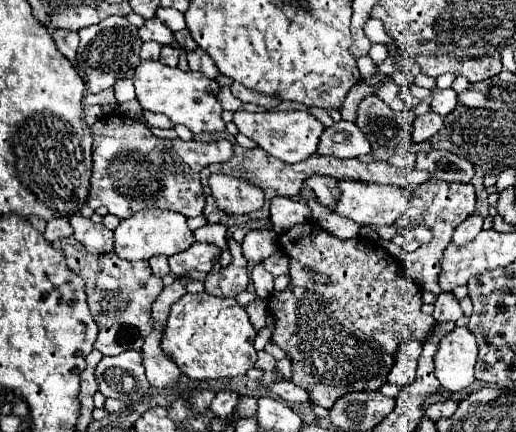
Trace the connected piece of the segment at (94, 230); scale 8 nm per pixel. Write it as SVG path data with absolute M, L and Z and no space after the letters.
M72 214L70 224L74 228L74 238L86 246L86 250L94 254L104 254L106 250L114 248L114 234L106 230L102 224L84 218L82 214Z

